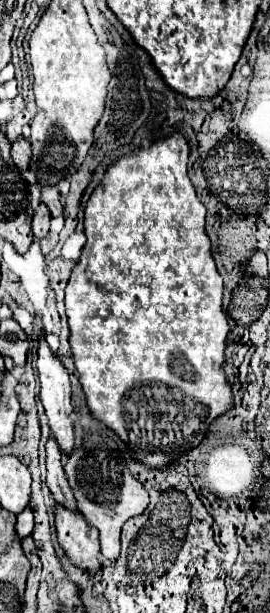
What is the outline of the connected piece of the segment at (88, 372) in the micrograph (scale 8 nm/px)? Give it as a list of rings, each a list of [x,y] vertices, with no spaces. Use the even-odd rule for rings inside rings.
[[[173,131],[167,137],[155,139],[149,147],[139,147],[135,151],[125,153],[117,161],[109,163],[103,181],[95,187],[91,193],[87,207],[85,207],[85,235],[87,243],[83,247],[79,263],[71,271],[69,285],[65,289],[65,309],[71,329],[71,351],[75,359],[75,367],[79,371],[79,381],[83,385],[83,391],[87,395],[87,405],[95,419],[103,421],[107,427],[111,427],[131,449],[131,455],[139,459],[141,463],[147,463],[151,467],[163,467],[169,461],[177,459],[179,455],[187,453],[187,449],[193,449],[199,445],[199,441],[205,437],[205,431],[209,423],[223,415],[231,405],[231,389],[225,381],[225,373],[221,369],[225,361],[225,341],[229,333],[229,321],[223,311],[223,279],[215,269],[215,261],[211,257],[211,243],[205,233],[205,205],[197,199],[197,193],[187,177],[187,159],[189,159],[189,145],[181,131]]]

